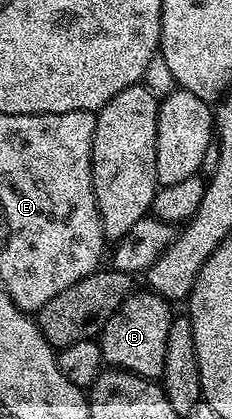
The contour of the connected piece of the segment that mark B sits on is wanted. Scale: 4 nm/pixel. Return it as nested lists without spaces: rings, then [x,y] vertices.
[[[132,292],[103,325],[97,340],[103,348],[103,360],[108,366],[123,369],[138,377],[162,378],[165,367],[165,343],[169,339],[169,323],[173,316],[172,302],[160,293]]]

